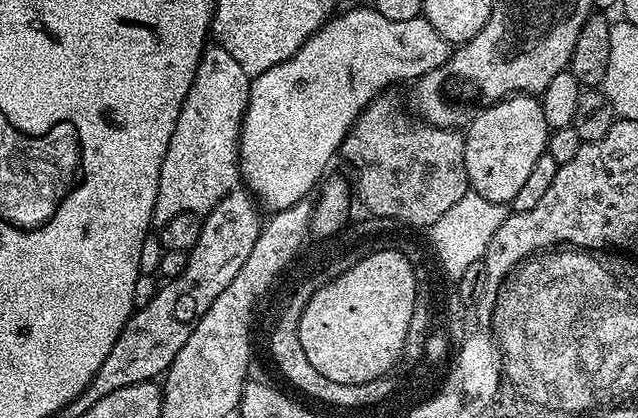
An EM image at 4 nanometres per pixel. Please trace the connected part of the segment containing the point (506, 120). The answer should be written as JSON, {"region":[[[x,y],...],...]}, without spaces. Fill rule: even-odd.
{"region":[[[518,94],[508,96],[506,100],[500,100],[489,108],[482,108],[470,119],[463,132],[467,178],[469,179],[470,189],[478,192],[480,196],[491,202],[508,205],[515,198],[515,193],[522,188],[523,181],[531,174],[535,162],[539,162],[539,158],[546,155],[549,147],[550,131],[547,117],[543,114],[543,106],[536,95]]]}

